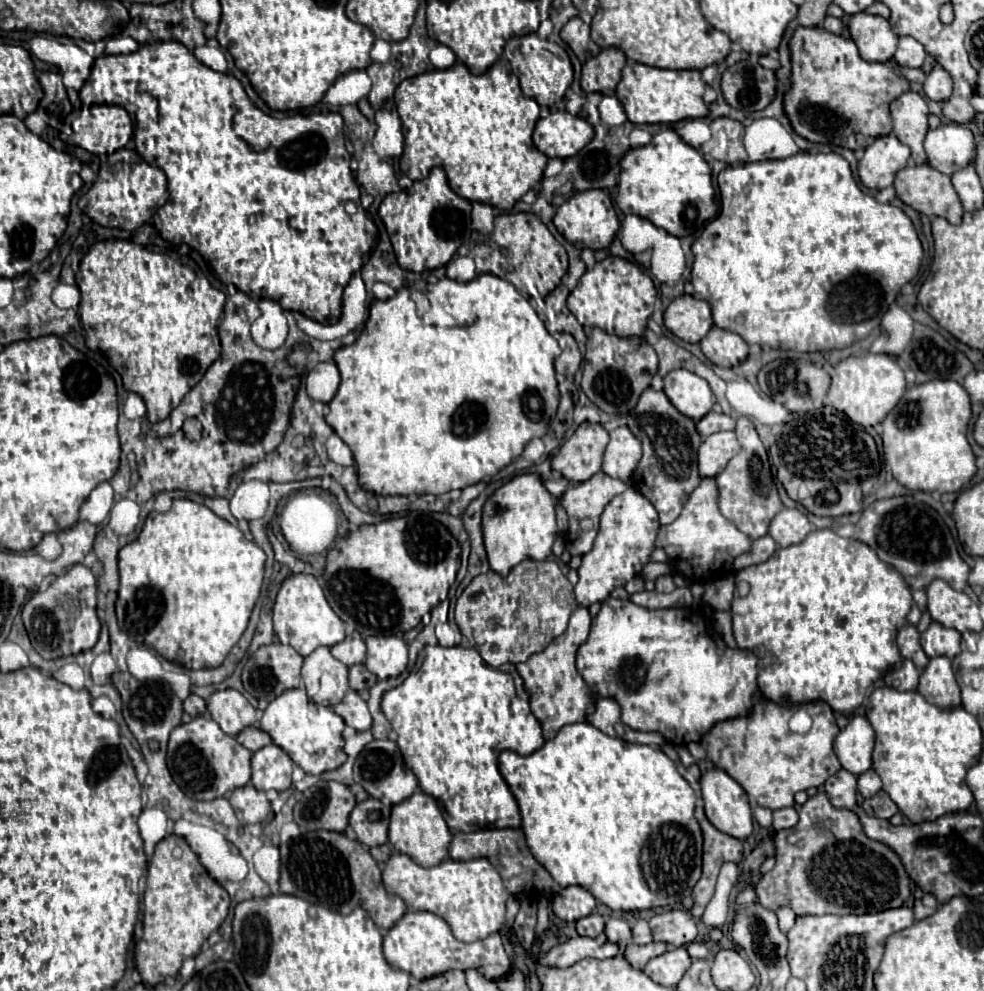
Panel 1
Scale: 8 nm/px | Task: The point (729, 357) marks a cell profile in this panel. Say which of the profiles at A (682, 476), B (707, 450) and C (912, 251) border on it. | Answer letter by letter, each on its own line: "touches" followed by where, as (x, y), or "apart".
A: apart
B: apart
C: touches (732, 331)

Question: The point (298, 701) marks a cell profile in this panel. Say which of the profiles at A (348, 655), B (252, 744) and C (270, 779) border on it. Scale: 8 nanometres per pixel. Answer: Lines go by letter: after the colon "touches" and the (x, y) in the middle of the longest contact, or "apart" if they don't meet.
A: apart
B: touches (266, 732)
C: touches (284, 751)

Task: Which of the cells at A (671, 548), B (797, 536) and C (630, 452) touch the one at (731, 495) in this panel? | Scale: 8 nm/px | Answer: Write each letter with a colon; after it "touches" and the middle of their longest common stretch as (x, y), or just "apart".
A: touches (724, 515)
B: touches (772, 519)
C: apart

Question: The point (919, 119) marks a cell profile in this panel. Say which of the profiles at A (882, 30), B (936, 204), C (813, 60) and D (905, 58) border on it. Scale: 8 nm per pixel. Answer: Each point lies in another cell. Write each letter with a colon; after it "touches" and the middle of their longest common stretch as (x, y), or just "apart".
A: apart
B: touches (919, 164)
C: touches (889, 108)
D: apart

